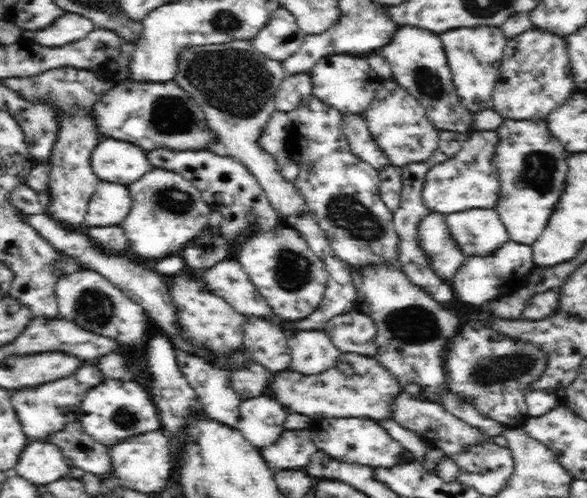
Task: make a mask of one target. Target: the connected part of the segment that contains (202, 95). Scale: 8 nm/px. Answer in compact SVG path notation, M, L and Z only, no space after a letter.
M249 40L232 41L222 44L209 44L200 46L189 44L179 51L177 57L177 72L175 81L201 106L207 116L209 127L217 134L221 151L225 155L236 158L256 177L262 186L262 193L269 201L268 207L276 211L282 221L294 222L301 215L309 213L307 202L301 193L297 183L289 181L283 177L281 167L277 163L277 158L267 152L259 139L267 127L269 119L274 111L277 111L275 97L283 78L286 76L284 63L277 60L267 59L256 47L253 47Z

